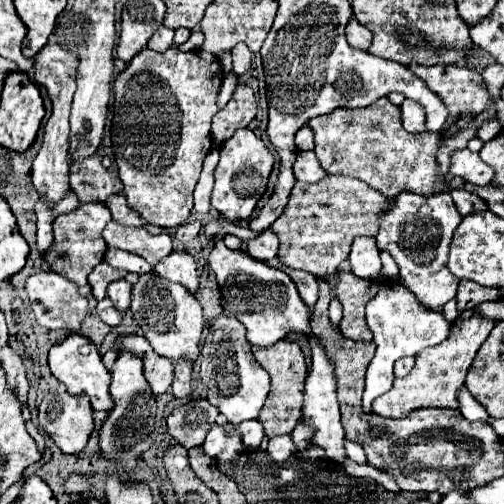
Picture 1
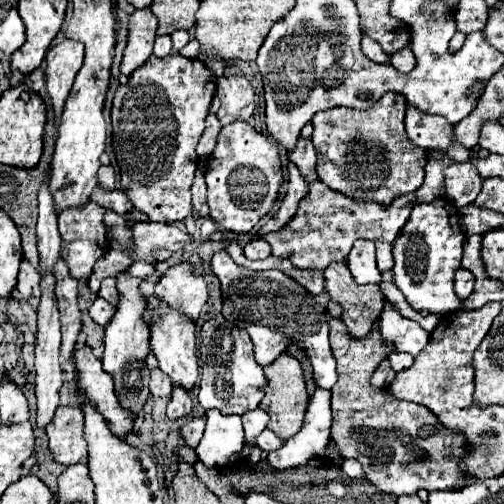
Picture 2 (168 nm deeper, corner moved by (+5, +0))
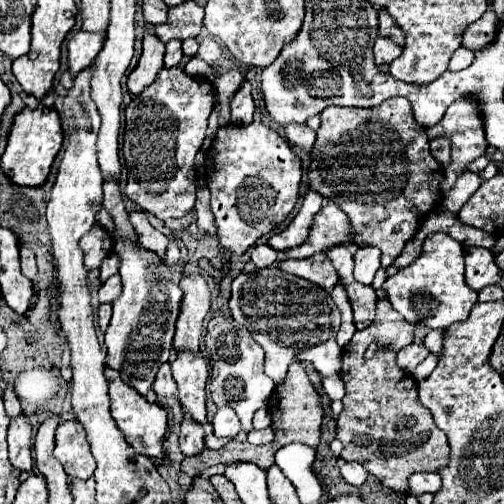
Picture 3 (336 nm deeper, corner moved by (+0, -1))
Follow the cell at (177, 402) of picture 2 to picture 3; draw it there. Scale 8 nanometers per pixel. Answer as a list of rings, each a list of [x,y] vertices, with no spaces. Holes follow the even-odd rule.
[[[184,418],[180,424],[180,450],[184,456],[194,456],[204,450],[204,426],[192,418]]]

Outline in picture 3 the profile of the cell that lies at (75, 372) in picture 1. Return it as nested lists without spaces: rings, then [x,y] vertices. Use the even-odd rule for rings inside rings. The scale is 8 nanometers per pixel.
[[[106,366],[104,368],[104,376],[108,380],[108,392],[110,392],[110,402],[112,402],[112,418],[118,424],[118,428],[122,430],[126,442],[130,446],[134,446],[134,450],[138,450],[138,454],[144,454],[144,456],[150,456],[150,458],[162,458],[164,456],[164,448],[162,448],[160,440],[164,438],[166,426],[168,426],[166,412],[158,404],[150,404],[134,388],[126,386],[120,380],[120,374],[116,370]]]

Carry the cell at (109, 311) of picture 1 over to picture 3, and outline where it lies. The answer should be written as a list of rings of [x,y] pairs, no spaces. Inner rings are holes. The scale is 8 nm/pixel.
[[[100,304],[100,308],[98,308],[98,326],[100,326],[102,332],[108,328],[110,316],[112,316],[112,304]]]

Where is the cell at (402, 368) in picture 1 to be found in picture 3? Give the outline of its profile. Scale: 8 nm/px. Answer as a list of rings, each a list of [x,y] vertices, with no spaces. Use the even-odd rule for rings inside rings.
[[[410,344],[410,346],[406,346],[406,348],[402,348],[402,350],[398,352],[396,360],[398,360],[398,366],[400,366],[404,372],[412,374],[414,368],[426,358],[426,354],[428,354],[428,348],[426,348],[424,344]]]

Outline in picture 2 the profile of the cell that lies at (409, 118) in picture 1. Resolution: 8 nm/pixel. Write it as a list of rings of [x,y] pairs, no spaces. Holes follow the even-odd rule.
[[[407,107],[405,129],[417,147],[443,149],[455,163],[471,159],[471,151],[455,141],[453,125],[441,115],[425,115],[413,107]]]

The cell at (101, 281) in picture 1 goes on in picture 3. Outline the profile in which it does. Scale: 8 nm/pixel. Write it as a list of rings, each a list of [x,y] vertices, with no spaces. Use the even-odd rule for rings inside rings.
[[[118,254],[106,256],[102,266],[100,266],[100,282],[106,282],[110,276],[118,274],[118,266],[120,266],[120,256]]]

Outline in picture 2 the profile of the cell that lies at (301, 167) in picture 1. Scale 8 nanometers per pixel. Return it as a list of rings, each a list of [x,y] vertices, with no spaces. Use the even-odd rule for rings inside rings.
[[[297,139],[297,145],[291,149],[289,159],[299,167],[301,175],[309,175],[315,171],[315,161],[317,161],[317,151],[311,143],[311,139]]]

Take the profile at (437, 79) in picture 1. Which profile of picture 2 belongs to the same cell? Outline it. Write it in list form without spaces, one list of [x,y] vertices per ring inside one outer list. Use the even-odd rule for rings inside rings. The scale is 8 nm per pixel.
[[[409,47],[399,49],[397,53],[391,55],[391,65],[397,71],[411,71],[413,69],[413,51]]]

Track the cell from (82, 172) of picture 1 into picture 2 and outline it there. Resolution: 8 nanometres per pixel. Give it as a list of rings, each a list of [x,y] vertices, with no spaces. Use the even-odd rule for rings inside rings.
[[[97,187],[91,195],[91,201],[105,207],[105,209],[111,209],[119,215],[125,215],[125,213],[133,211],[133,205],[129,205],[129,199],[123,191],[103,191],[103,189]]]

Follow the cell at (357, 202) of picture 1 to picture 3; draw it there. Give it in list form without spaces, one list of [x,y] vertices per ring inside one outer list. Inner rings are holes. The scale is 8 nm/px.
[[[328,200],[326,206],[320,208],[320,212],[314,216],[306,242],[296,248],[284,250],[284,254],[286,258],[310,258],[334,246],[346,246],[350,252],[358,250],[348,216],[338,208],[338,204]]]

